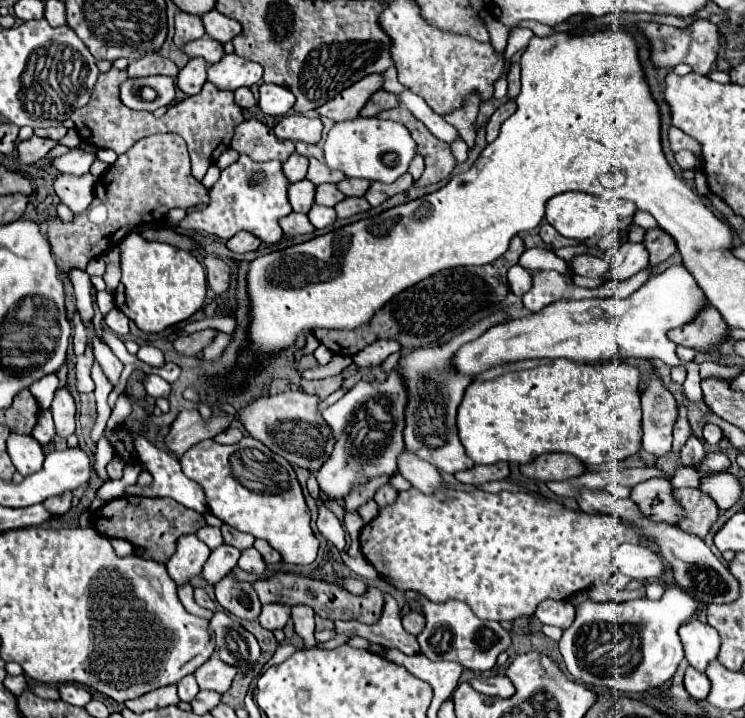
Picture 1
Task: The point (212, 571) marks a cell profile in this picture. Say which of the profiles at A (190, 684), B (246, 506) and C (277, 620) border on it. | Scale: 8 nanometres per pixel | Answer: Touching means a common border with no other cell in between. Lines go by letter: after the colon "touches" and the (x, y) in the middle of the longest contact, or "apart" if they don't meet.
A: apart
B: apart
C: apart

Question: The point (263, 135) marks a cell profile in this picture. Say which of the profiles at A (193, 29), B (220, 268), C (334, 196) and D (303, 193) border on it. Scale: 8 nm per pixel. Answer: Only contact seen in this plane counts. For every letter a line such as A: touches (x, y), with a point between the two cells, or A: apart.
A: apart
B: apart
C: apart
D: apart

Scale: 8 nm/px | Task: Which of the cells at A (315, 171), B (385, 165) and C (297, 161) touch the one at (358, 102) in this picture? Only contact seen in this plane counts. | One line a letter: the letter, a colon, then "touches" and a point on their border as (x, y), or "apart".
A: apart
B: touches (347, 120)
C: apart

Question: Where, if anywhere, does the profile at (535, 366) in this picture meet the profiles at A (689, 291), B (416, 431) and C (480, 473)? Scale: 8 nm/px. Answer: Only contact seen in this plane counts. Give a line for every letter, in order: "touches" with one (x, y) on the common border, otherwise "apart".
A: touches (551, 359)
B: touches (457, 429)
C: touches (492, 463)

